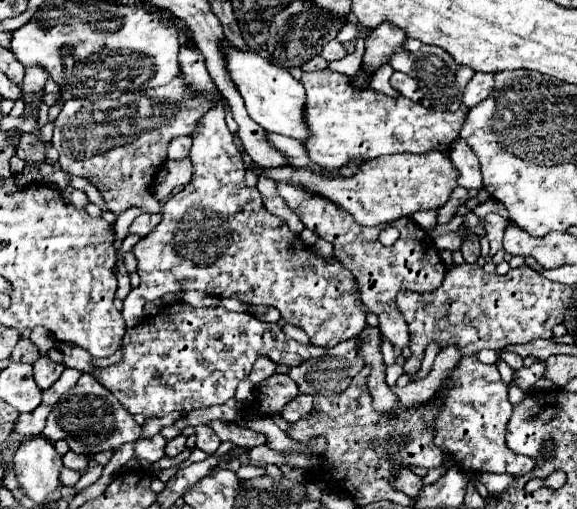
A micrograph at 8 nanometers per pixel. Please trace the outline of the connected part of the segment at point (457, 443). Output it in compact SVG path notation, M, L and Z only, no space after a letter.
M462 357L462 361L452 369L450 377L444 381L440 393L444 405L438 409L436 417L436 445L452 455L464 471L492 471L508 473L514 477L526 475L536 467L536 459L518 455L506 447L506 425L512 415L512 405L508 401L508 387L502 383L496 365L484 365L476 357Z

